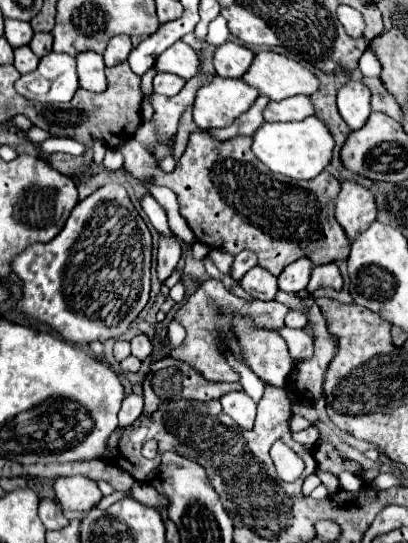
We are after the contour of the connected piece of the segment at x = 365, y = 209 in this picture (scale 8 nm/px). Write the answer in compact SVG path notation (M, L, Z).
M343 182L341 192L335 202L335 218L343 226L347 240L353 244L361 232L373 224L377 212L375 212L375 200L373 194L353 182Z

